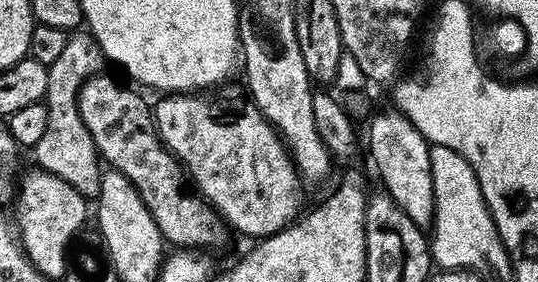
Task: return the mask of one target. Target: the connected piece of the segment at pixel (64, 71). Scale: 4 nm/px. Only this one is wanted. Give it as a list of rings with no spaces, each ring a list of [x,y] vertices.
[[[82,33],[71,37],[68,49],[61,54],[60,60],[56,60],[56,64],[50,67],[48,96],[44,103],[48,108],[48,133],[36,147],[36,155],[38,154],[37,165],[41,169],[72,184],[72,188],[76,188],[76,192],[80,192],[83,198],[96,200],[100,196],[104,166],[96,144],[80,116],[78,97],[87,80],[99,77],[105,71],[102,69],[107,69],[108,63],[98,41],[89,33]]]

